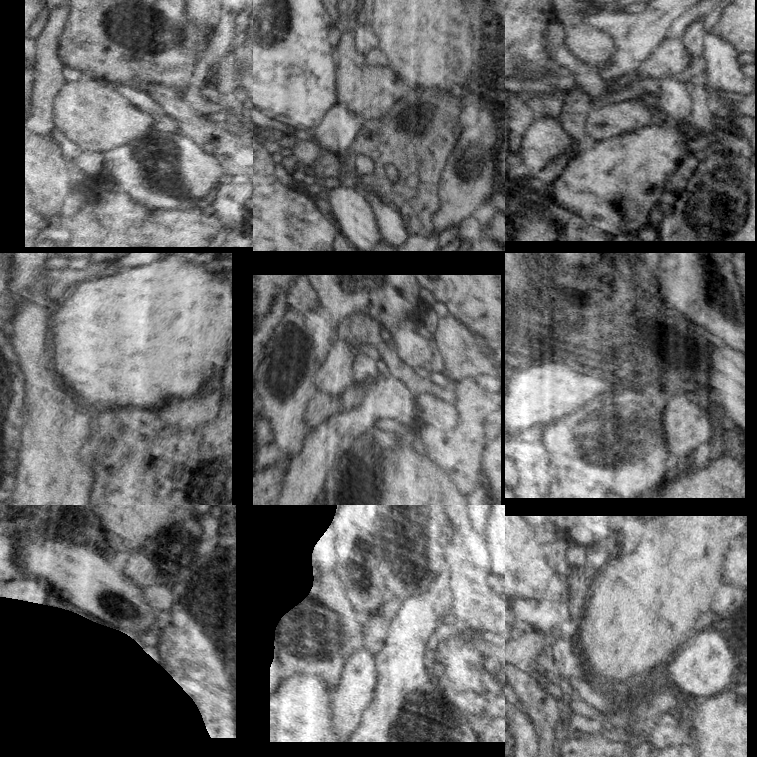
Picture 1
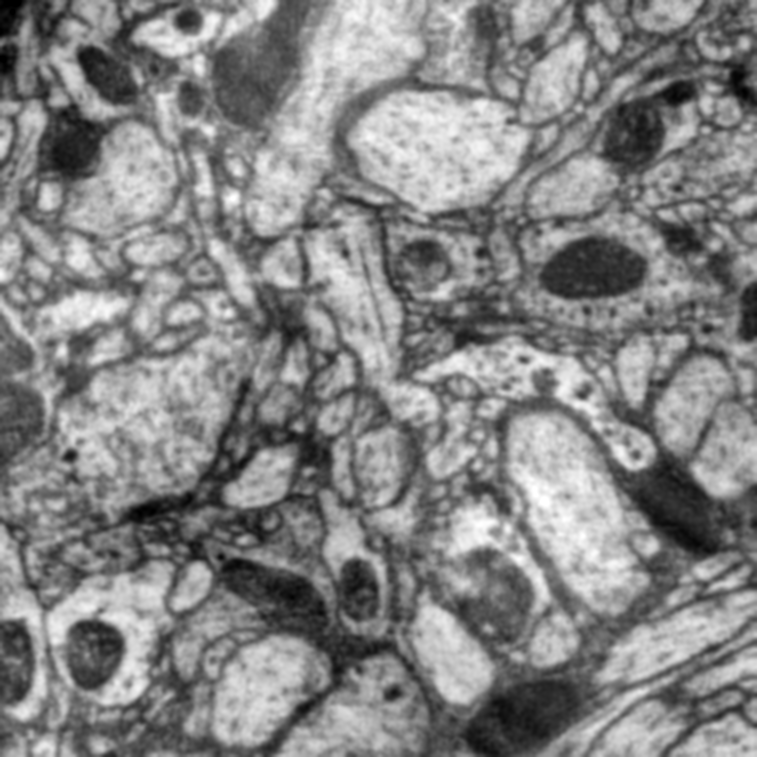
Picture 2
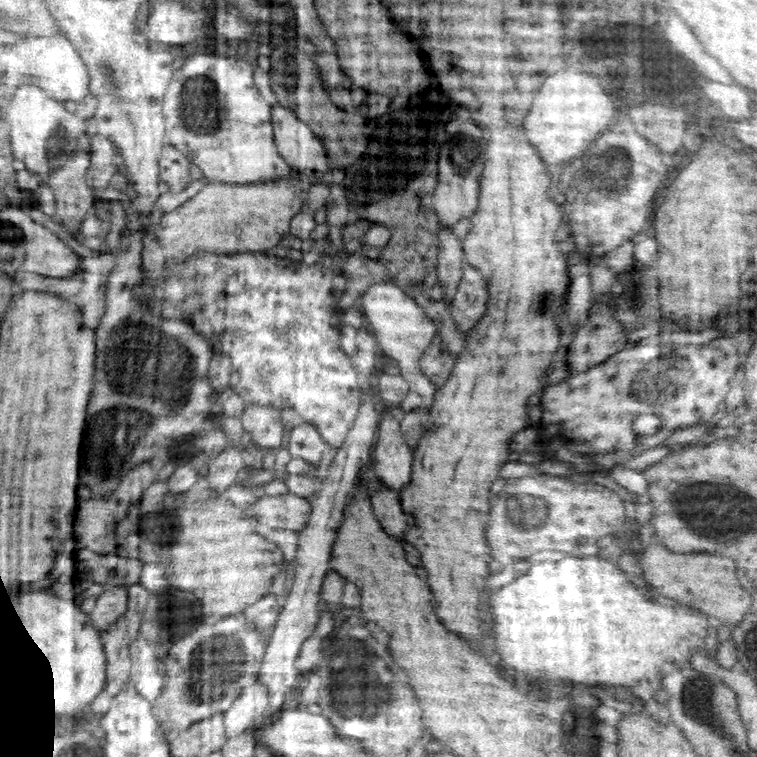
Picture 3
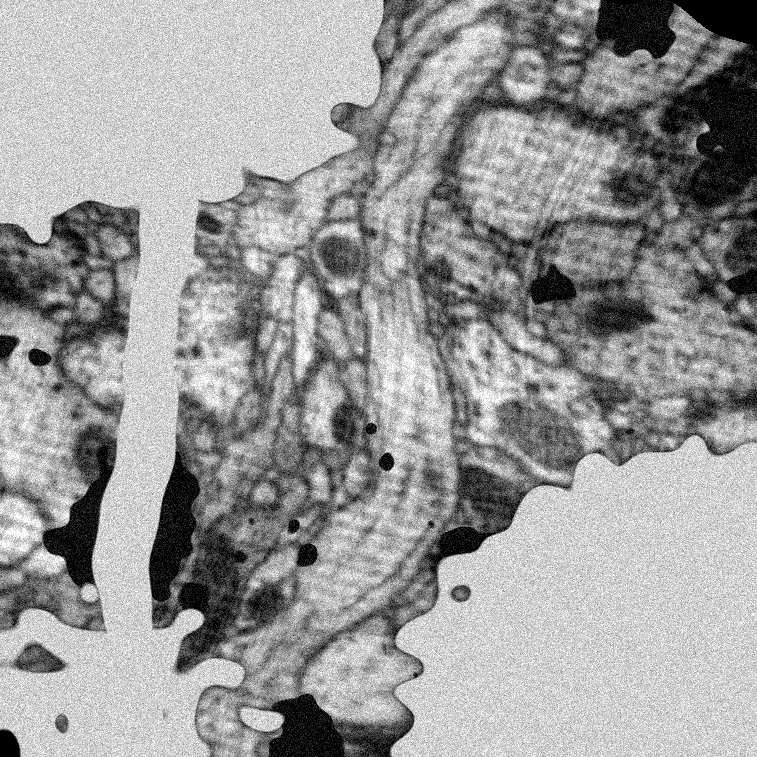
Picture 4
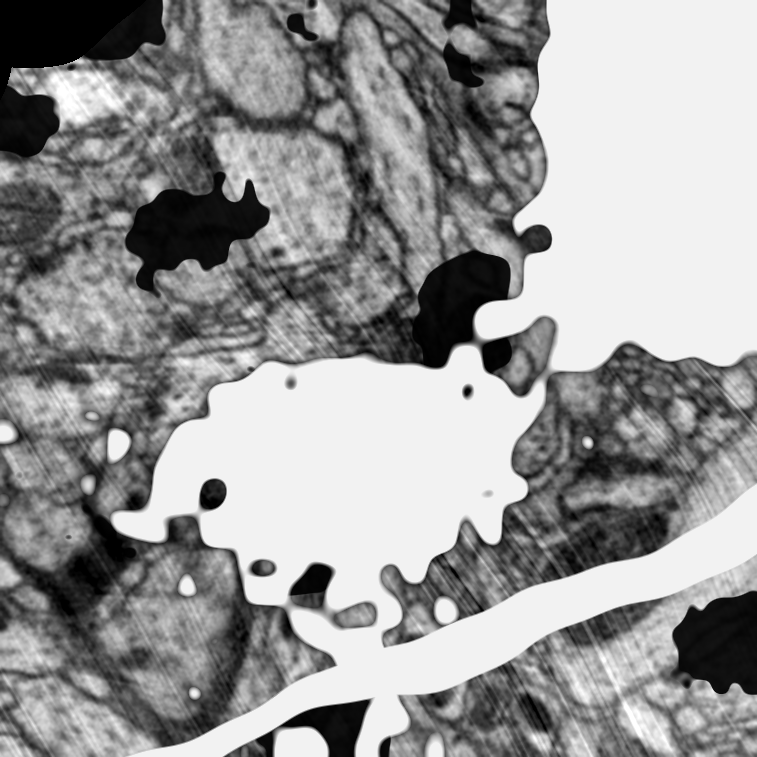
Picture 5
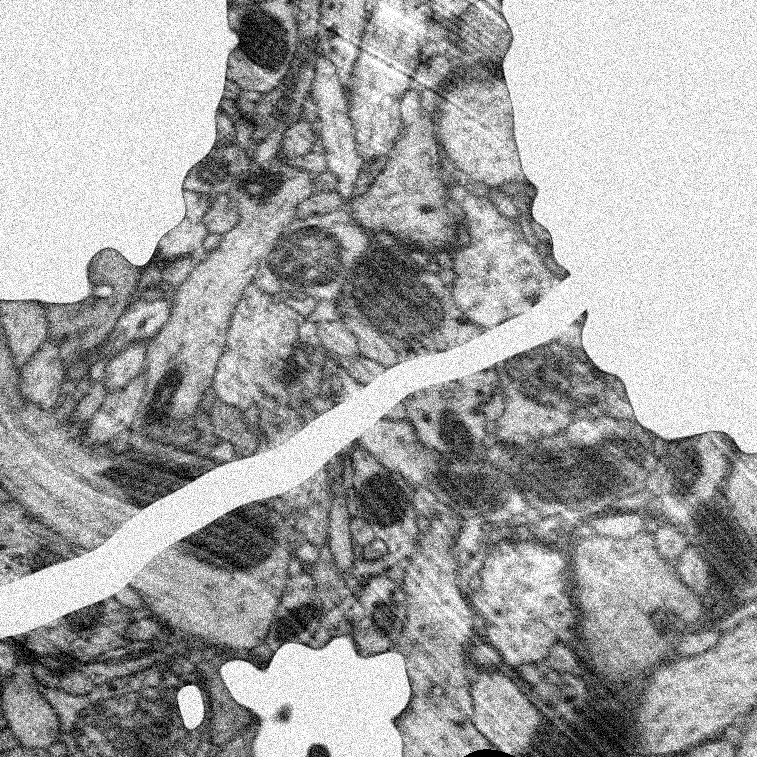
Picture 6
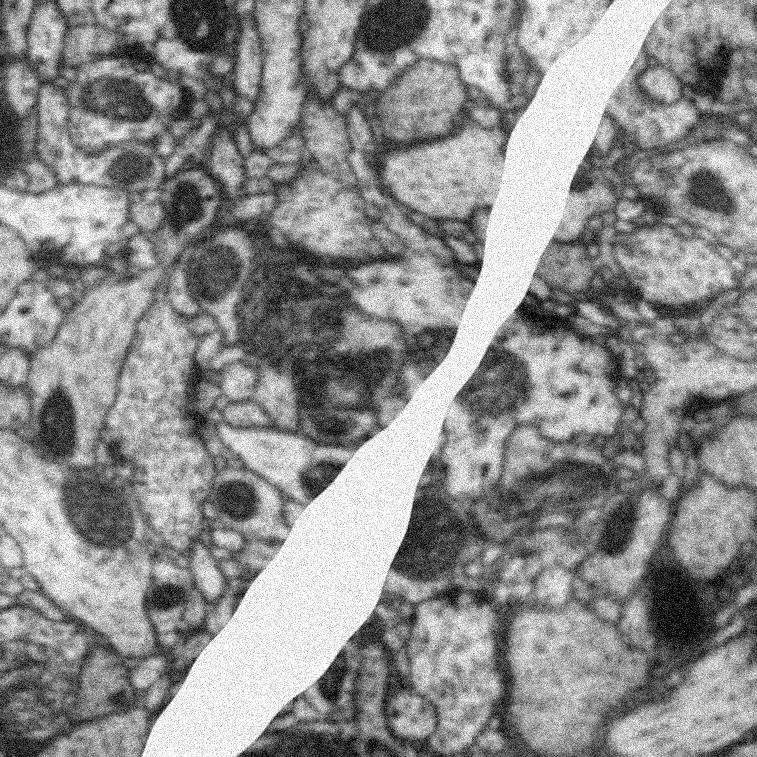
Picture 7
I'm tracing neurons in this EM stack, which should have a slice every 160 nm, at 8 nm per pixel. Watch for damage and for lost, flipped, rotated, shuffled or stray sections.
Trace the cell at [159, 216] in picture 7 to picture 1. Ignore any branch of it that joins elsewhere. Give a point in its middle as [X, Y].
[436, 412]

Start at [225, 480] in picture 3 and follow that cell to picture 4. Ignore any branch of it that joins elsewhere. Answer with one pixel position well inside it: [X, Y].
[116, 244]

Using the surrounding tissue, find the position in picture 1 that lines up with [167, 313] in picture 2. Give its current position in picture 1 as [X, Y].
[483, 376]

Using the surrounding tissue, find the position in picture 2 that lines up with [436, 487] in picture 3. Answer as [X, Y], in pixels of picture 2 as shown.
[351, 283]

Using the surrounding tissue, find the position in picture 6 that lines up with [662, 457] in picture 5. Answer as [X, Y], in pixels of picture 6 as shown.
[124, 419]

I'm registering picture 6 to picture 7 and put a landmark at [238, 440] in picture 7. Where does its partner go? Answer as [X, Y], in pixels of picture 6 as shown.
[382, 436]

